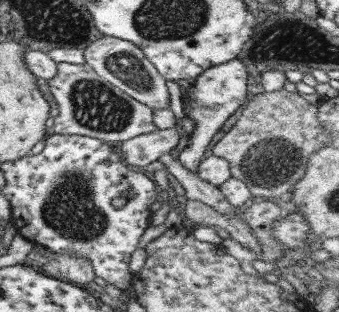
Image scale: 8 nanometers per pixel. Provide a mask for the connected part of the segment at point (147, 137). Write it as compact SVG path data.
M176 127L173 129L157 128L151 133L125 140L121 145L123 161L128 166L144 170L161 155L165 155L177 147L180 135L181 133L178 133Z

